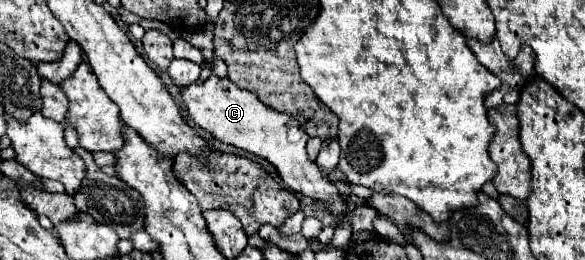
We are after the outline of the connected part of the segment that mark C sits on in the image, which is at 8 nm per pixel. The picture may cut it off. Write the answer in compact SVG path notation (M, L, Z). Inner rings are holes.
M210 76L206 82L196 80L194 84L180 88L180 100L190 112L188 118L196 126L212 134L216 140L270 160L276 166L282 180L286 182L286 188L300 192L312 200L328 202L332 214L346 212L346 204L338 194L338 190L322 174L316 162L312 162L306 156L308 134L300 128L300 124L296 124L296 120L292 120L292 116L282 112L272 112L272 108L264 106L256 96L252 96L252 92L242 90L228 78L218 78L218 76Z

